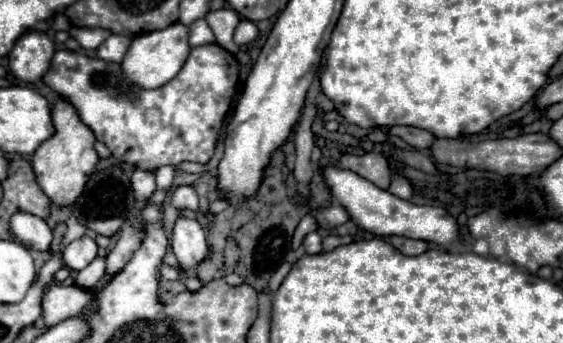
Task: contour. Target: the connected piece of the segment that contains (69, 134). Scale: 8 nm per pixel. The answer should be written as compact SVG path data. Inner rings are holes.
M60 98L54 104L52 110L52 120L54 120L54 136L50 136L46 142L40 144L40 148L32 156L32 168L38 186L44 190L48 196L50 204L56 208L66 208L70 206L84 190L84 184L88 176L96 170L98 164L98 154L94 150L94 132L78 118L74 106Z

